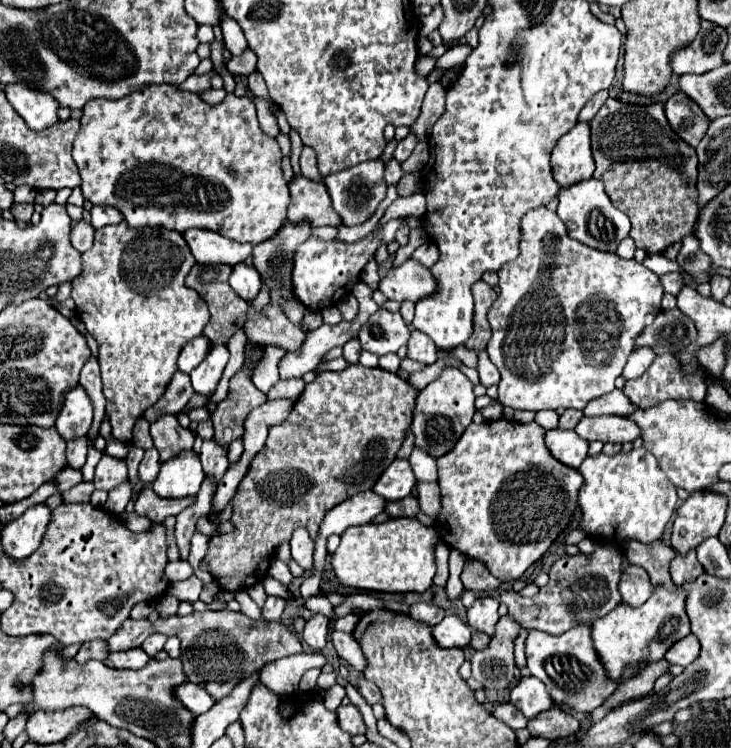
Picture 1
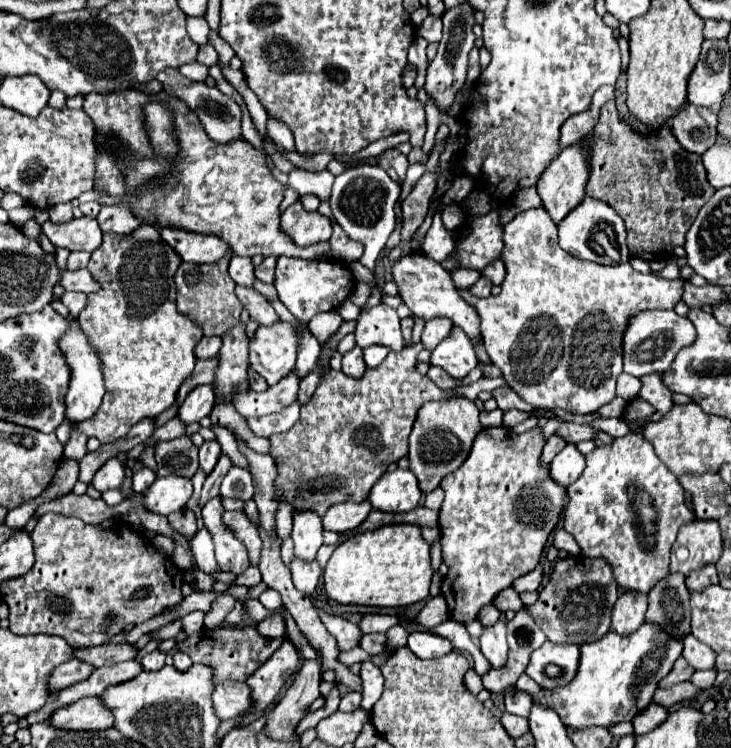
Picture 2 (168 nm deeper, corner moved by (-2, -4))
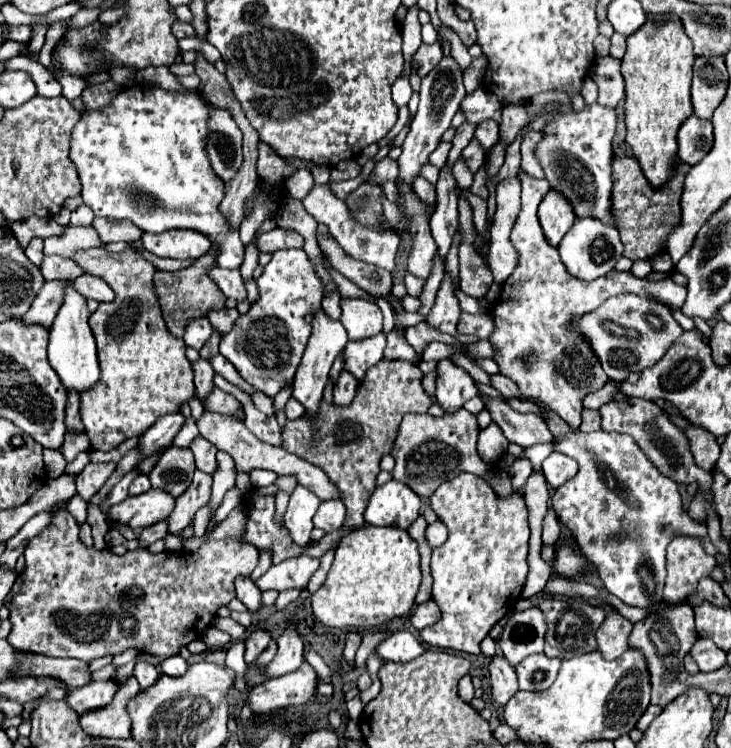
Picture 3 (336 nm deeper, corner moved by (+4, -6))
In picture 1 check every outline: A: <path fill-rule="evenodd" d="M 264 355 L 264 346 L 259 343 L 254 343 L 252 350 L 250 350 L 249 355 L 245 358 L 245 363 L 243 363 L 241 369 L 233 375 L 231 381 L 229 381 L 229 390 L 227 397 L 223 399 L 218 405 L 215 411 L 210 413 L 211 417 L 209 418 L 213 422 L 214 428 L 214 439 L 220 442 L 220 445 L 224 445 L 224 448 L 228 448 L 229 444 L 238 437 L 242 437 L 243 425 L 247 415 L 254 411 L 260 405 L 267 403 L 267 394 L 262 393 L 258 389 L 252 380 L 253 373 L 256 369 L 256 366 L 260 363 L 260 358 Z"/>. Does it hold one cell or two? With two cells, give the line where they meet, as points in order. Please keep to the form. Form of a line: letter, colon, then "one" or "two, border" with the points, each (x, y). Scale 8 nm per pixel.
A: one

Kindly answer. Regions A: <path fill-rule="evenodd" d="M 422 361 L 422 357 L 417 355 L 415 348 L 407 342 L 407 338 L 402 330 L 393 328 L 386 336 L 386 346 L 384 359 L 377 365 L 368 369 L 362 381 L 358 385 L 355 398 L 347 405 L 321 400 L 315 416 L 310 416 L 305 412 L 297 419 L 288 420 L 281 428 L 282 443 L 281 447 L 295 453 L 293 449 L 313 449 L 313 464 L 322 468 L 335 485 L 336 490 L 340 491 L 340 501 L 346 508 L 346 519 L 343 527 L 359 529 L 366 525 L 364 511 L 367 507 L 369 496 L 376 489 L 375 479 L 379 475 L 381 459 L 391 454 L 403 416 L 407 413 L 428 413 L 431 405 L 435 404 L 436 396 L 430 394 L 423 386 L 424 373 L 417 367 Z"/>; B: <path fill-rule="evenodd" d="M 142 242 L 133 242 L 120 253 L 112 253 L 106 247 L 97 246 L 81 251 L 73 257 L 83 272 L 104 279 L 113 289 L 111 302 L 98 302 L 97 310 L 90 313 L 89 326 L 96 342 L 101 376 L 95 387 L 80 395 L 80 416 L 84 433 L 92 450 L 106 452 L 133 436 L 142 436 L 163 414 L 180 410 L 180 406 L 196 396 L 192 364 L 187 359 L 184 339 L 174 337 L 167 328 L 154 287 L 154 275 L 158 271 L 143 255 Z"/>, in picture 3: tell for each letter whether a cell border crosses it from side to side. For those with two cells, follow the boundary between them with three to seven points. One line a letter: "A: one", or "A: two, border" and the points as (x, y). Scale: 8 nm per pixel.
A: two, border (384, 359), (402, 359), (416, 365)
B: one

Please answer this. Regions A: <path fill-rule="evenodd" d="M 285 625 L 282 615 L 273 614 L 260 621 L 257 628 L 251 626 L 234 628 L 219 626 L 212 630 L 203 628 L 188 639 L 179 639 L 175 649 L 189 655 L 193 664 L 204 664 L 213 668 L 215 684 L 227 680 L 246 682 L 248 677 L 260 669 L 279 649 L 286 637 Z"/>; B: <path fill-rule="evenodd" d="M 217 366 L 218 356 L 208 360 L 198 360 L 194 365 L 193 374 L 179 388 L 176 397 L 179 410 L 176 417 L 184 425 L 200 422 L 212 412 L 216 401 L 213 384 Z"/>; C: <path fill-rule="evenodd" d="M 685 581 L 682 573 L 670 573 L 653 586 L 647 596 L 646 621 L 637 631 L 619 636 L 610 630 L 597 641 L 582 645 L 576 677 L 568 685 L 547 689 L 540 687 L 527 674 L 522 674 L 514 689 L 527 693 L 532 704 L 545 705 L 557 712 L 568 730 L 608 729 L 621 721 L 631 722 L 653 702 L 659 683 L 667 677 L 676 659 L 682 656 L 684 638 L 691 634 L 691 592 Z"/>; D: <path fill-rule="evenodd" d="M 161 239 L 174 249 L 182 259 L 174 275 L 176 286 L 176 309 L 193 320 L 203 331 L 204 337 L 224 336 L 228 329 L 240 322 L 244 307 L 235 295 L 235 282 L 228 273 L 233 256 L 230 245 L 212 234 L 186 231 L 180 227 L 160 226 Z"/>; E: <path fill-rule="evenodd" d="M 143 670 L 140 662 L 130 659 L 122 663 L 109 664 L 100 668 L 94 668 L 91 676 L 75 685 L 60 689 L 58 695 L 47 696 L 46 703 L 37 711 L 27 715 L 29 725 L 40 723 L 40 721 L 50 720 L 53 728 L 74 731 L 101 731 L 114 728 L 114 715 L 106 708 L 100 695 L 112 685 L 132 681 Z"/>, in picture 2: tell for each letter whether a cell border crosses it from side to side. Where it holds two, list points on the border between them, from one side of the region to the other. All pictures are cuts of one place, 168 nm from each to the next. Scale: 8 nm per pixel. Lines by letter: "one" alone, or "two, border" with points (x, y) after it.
A: two, border (257, 628), (256, 630), (266, 638), (283, 638)
B: two, border (212, 385), (210, 383), (198, 384), (179, 406)
C: two, border (646, 620), (659, 624), (675, 639), (682, 640)
D: two, border (229, 250), (212, 263), (182, 262)
E: two, border (99, 697), (88, 696), (76, 700), (59, 708), (50, 719)

